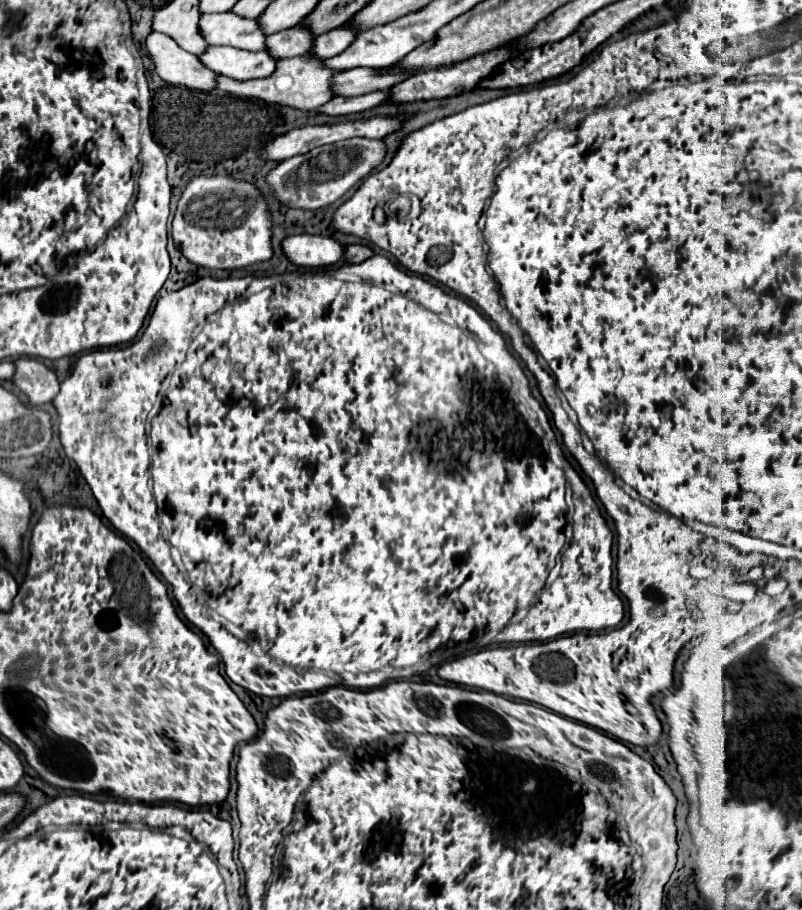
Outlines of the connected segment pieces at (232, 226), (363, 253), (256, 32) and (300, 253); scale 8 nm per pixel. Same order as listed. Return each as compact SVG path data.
M198 176L186 186L178 200L172 222L172 238L176 248L190 262L202 268L236 270L272 258L270 248L272 218L266 198L256 186L230 176Z
M354 244L354 246L344 246L344 254L342 254L342 260L348 262L348 264L358 264L358 262L364 262L366 258L372 256L372 250L362 246L362 244Z
M232 12L200 14L200 34L210 46L232 46L248 52L264 50L264 32L256 26L256 20L240 18Z
M286 236L282 240L282 252L294 266L306 268L320 268L328 264L340 262L340 248L342 244L334 238L326 236Z

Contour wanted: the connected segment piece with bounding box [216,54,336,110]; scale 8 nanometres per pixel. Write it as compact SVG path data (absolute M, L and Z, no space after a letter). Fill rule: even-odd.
M302 54L302 56L290 58L290 60L280 60L276 64L274 74L270 74L268 78L236 82L232 78L218 76L216 78L216 88L224 90L232 96L244 98L244 100L258 98L258 100L264 100L264 102L276 104L276 106L288 106L288 108L296 108L296 110L316 110L332 98L332 94L328 94L328 90L324 90L324 86L328 86L328 78L332 78L332 74L336 74L336 72L320 68L320 60L310 58L308 54Z

